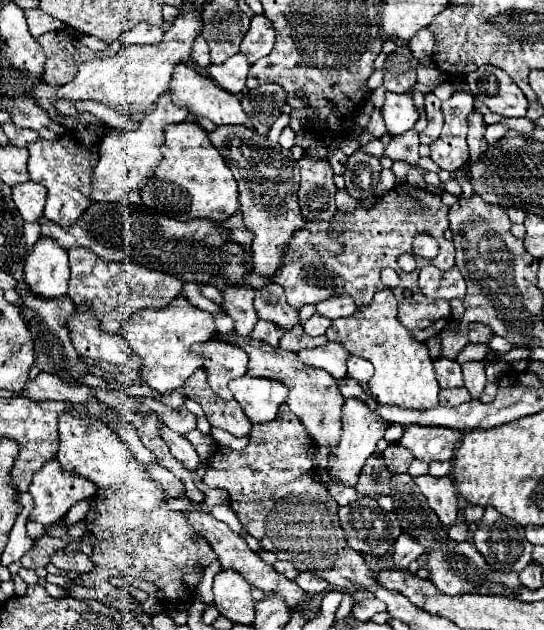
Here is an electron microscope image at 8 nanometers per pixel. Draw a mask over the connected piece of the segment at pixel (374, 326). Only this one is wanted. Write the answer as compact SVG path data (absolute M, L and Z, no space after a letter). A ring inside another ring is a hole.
M389 288L375 294L373 302L347 318L337 318L325 334L329 340L337 340L349 354L367 358L375 366L375 376L369 380L371 396L385 406L399 406L417 412L425 412L439 406L439 384L433 372L433 364L423 342L417 342L403 324L397 320L397 300Z

